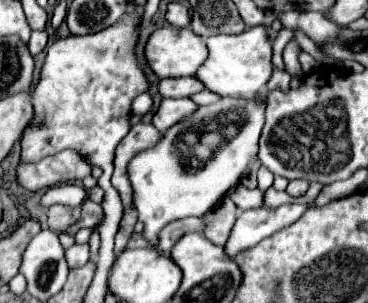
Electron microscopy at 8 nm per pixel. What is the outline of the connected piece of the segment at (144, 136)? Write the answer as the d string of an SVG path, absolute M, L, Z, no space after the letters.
M135 124L131 132L119 142L117 152L115 152L115 172L113 172L111 182L119 190L123 206L131 204L131 184L127 178L127 164L137 152L145 148L153 148L153 144L157 144L161 136L163 134L153 124Z

